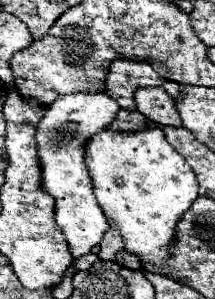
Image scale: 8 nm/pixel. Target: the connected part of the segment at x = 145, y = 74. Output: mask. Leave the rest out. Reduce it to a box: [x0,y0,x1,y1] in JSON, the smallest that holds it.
[106,59,164,109]

